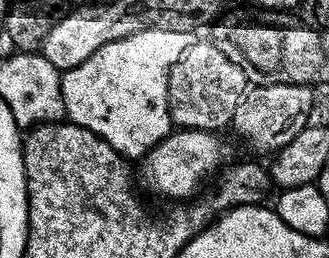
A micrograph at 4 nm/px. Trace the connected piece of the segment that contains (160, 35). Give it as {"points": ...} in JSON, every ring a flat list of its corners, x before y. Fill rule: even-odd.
{"points":[[148,28,142,32,136,32,134,36,107,42,107,46,95,50,95,54,87,58,87,62,62,75,61,93,68,123,78,124,95,133,121,156,144,157,146,152,153,149,153,145,168,136,171,131,167,78,179,54,183,54,183,50,187,50,187,46,191,46,194,42,194,33,168,32,158,28]]}

